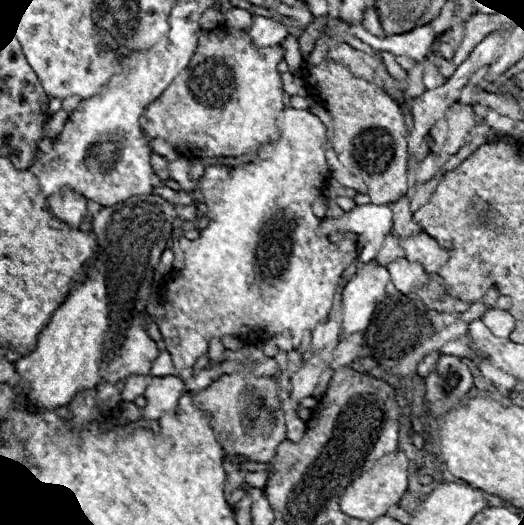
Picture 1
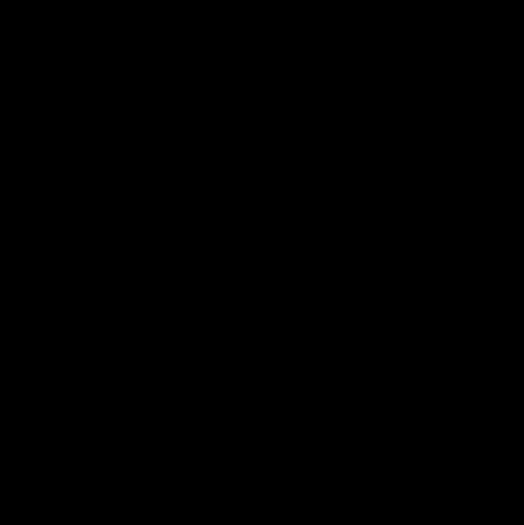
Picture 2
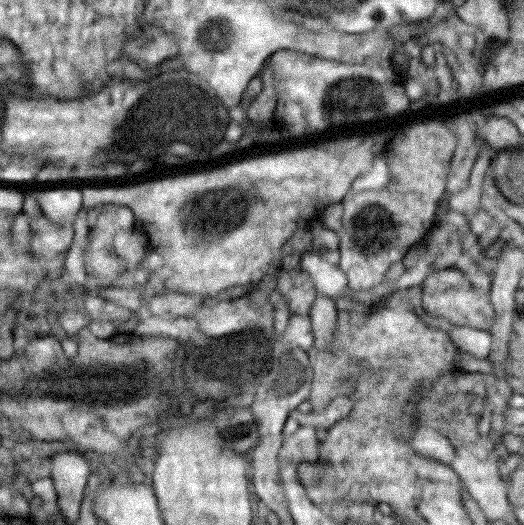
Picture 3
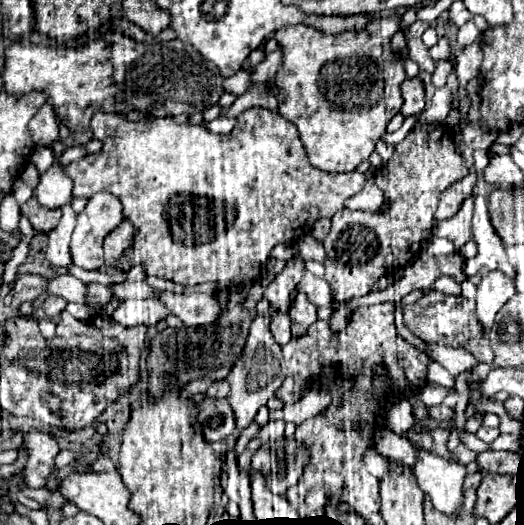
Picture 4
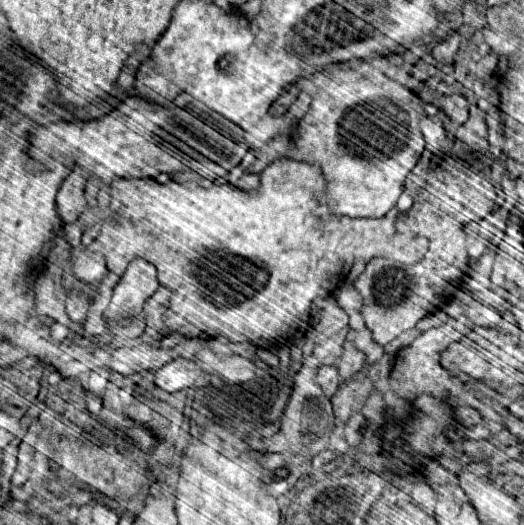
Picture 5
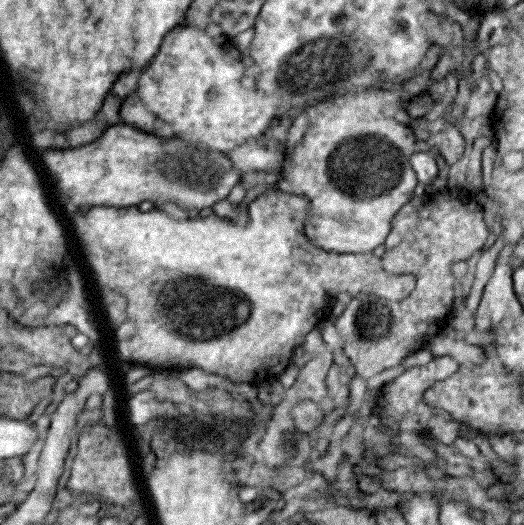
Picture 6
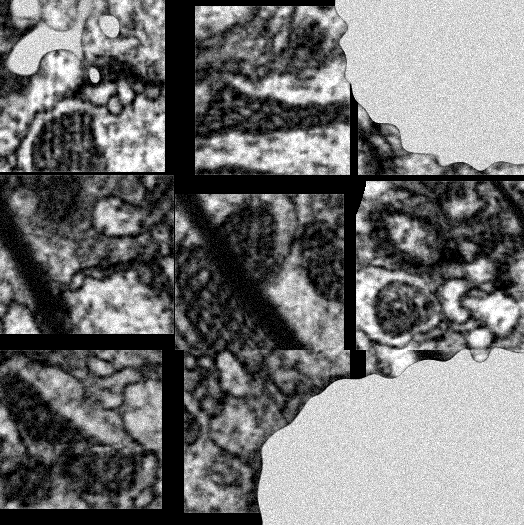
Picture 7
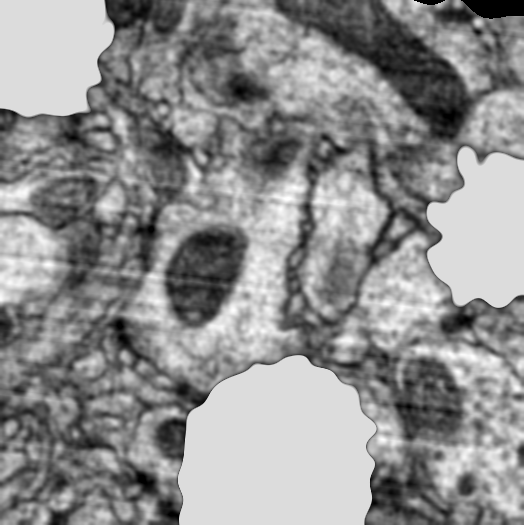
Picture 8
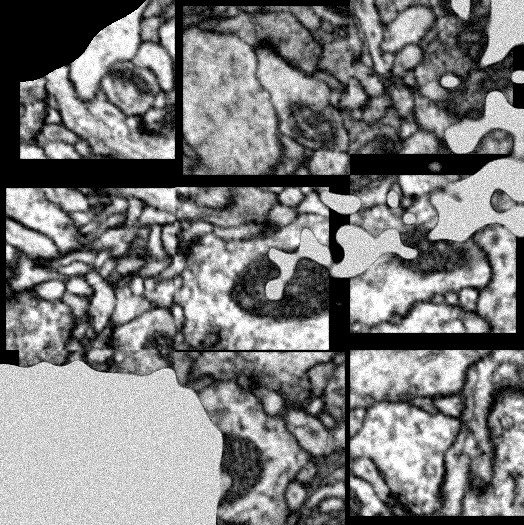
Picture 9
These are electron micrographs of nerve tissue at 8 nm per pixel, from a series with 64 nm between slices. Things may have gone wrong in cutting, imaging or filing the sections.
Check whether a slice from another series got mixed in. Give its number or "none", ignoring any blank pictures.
7

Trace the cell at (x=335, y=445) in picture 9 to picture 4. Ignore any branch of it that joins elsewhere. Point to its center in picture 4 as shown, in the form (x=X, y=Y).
(x=238, y=84)

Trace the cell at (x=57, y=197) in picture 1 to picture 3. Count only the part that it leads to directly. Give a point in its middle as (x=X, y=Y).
(x=151, y=46)

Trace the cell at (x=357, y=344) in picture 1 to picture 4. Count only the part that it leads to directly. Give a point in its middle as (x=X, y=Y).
(x=130, y=313)

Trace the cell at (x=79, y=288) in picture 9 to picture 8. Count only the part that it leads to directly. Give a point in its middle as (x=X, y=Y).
(x=69, y=473)

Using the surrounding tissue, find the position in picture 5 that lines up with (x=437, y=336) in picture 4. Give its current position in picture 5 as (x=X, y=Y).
(x=483, y=371)

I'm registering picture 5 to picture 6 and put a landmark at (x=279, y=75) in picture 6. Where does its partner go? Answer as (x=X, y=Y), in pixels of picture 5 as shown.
(x=286, y=42)

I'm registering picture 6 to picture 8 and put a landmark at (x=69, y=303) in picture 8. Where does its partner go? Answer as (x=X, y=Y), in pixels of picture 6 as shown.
(x=236, y=438)

